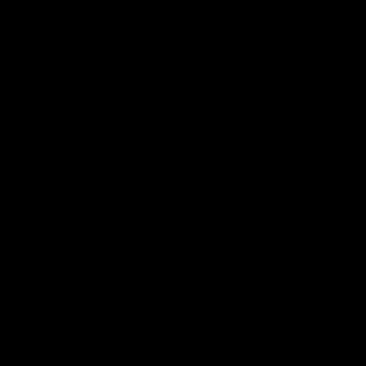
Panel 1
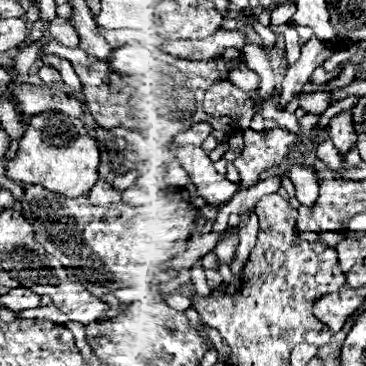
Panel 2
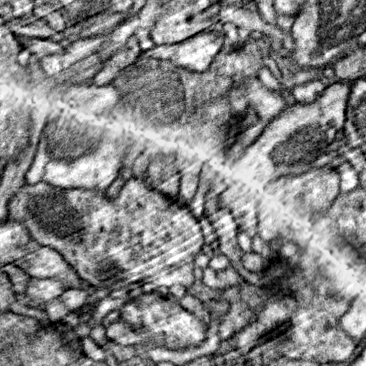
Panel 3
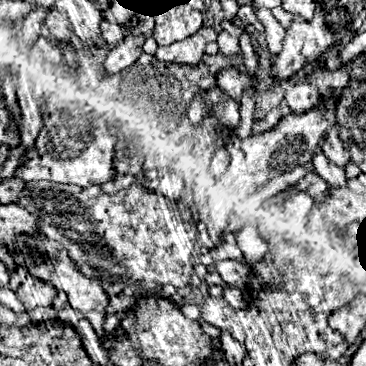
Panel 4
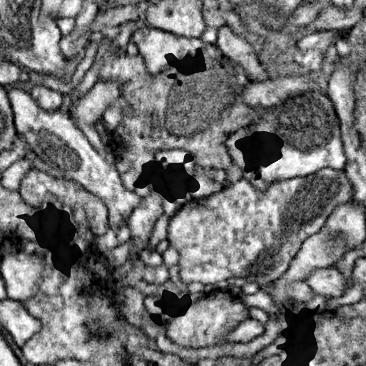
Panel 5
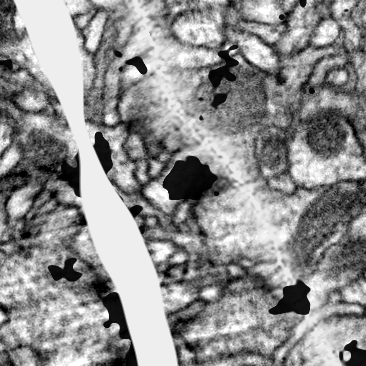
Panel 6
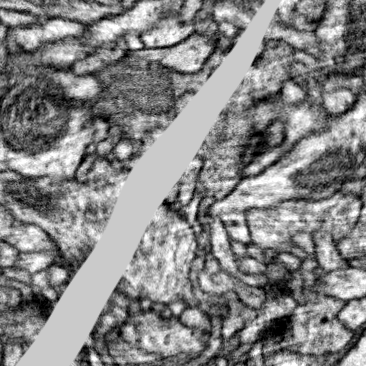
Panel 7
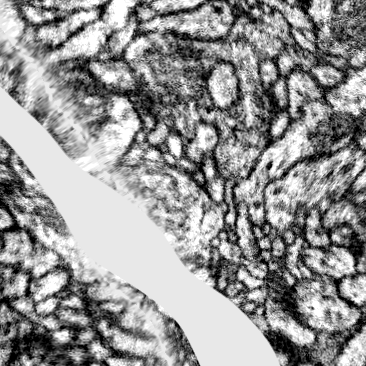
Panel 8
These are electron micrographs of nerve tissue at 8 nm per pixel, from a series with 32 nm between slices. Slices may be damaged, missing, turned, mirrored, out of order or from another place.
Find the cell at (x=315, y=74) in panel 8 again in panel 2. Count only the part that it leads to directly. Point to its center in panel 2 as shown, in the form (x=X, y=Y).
(x=318, y=103)

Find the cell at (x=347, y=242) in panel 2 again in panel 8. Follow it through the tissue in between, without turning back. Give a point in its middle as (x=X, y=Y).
(x=339, y=262)

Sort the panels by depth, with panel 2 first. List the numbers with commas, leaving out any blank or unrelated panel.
2, 6, 4, 5, 3, 7, 8

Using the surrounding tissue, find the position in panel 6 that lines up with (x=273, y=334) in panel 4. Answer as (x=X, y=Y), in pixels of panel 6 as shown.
(x=70, y=328)

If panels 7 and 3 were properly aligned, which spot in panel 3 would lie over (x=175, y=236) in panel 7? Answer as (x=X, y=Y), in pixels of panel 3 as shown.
(x=180, y=231)

